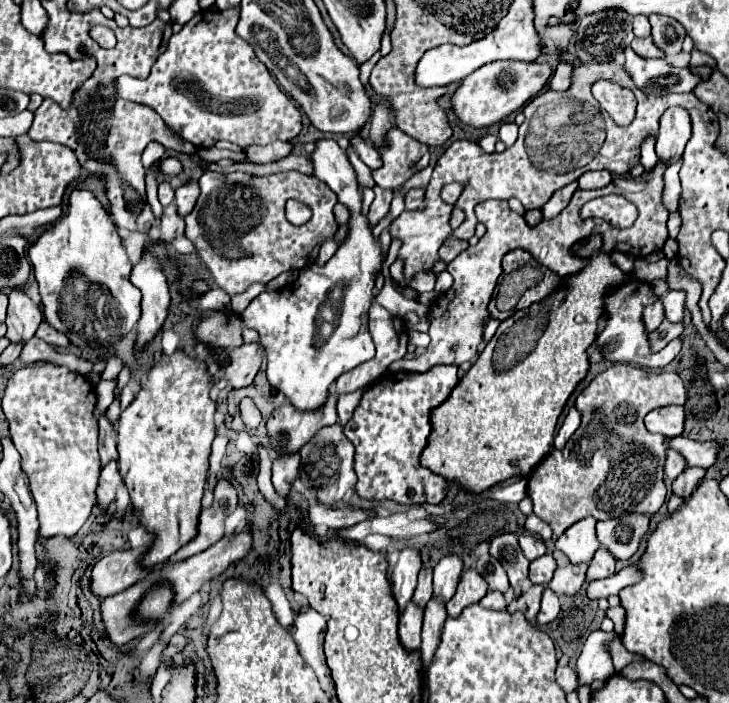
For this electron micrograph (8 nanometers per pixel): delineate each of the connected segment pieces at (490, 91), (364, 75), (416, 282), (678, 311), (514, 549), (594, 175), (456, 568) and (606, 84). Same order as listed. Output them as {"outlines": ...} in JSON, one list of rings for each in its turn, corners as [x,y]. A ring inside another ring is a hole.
{"outlines":[[[[496,61],[482,65],[478,71],[462,79],[450,97],[450,105],[456,117],[474,129],[500,123],[520,109],[528,99],[536,97],[538,91],[548,83],[552,67],[548,63],[524,63],[524,61]]],[[[376,51],[376,53],[366,61],[366,63],[362,63],[362,65],[360,65],[360,71],[362,71],[362,73],[360,73],[360,81],[364,83],[364,87],[368,87],[370,71],[372,71],[372,67],[376,65],[376,61],[378,61],[378,59],[380,59],[380,51]]],[[[422,271],[422,273],[418,273],[416,277],[412,277],[410,287],[414,287],[414,289],[420,291],[420,293],[424,293],[424,291],[432,291],[432,289],[434,289],[434,281],[436,281],[434,273]]],[[[668,291],[668,293],[662,297],[664,313],[666,313],[666,319],[668,319],[670,323],[682,321],[682,317],[684,317],[684,297],[686,297],[684,291]]],[[[512,533],[496,535],[490,543],[490,555],[502,563],[502,567],[508,573],[510,587],[514,589],[516,597],[520,597],[520,593],[522,593],[520,581],[528,577],[528,563],[530,561],[522,555],[522,549],[518,547],[518,539]]],[[[588,171],[578,179],[578,189],[602,189],[612,181],[608,171]]],[[[456,555],[444,557],[434,567],[434,597],[440,597],[444,603],[448,603],[454,597],[460,573],[462,573],[462,561]]],[[[598,81],[592,86],[592,94],[602,110],[618,125],[628,126],[636,113],[637,101],[630,89],[612,85],[610,81]]]]}

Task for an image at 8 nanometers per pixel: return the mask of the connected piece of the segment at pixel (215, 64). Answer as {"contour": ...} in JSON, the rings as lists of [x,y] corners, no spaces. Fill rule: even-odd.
{"contour":[[[238,9],[228,11],[200,11],[196,13],[180,33],[172,35],[166,51],[154,63],[146,79],[136,79],[122,75],[114,81],[116,97],[126,101],[136,101],[152,107],[166,125],[176,129],[186,141],[196,147],[212,147],[212,139],[226,139],[240,145],[242,149],[250,145],[268,145],[276,139],[290,141],[300,133],[300,111],[294,101],[276,85],[266,65],[256,57],[254,49],[234,33],[238,23]]]}

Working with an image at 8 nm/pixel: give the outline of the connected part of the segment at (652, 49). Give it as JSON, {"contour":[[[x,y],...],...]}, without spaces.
{"contour":[[[648,37],[648,39],[634,39],[632,41],[632,49],[634,53],[638,53],[640,57],[644,59],[654,59],[654,57],[662,57],[660,49],[654,45],[654,41]]]}

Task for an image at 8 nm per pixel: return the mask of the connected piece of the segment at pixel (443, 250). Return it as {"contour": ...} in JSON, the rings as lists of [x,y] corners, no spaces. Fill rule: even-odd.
{"contour":[[[448,239],[444,241],[444,245],[440,247],[440,259],[444,263],[454,261],[464,249],[468,249],[468,241],[460,241],[460,239]]]}

